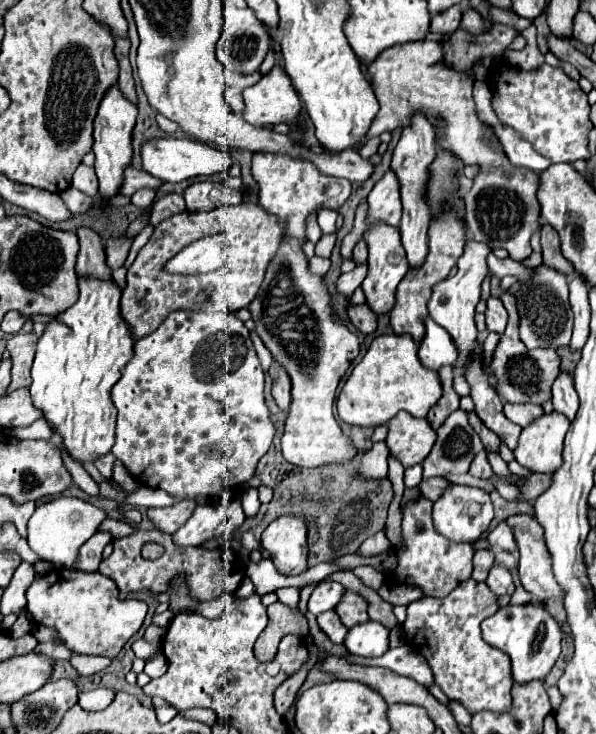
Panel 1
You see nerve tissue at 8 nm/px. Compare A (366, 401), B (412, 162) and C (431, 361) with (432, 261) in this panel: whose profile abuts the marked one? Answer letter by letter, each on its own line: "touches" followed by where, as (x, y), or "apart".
A: touches (408, 335)
B: touches (427, 244)
C: touches (424, 329)

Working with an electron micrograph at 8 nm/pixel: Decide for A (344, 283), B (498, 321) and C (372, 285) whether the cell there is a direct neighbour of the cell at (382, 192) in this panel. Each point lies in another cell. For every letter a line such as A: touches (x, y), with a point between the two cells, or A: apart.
A: apart
B: apart
C: touches (383, 223)

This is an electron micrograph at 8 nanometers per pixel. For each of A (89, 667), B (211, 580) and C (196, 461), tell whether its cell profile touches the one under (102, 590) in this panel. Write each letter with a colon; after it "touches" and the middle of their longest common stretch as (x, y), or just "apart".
A: touches (91, 655)
B: touches (110, 579)
C: apart

